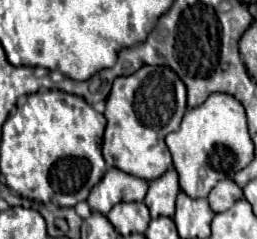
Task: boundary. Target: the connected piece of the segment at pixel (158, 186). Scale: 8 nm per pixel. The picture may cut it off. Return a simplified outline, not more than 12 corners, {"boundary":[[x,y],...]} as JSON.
{"boundary":[[171,168],[149,182],[151,218],[173,216],[179,176]]}

